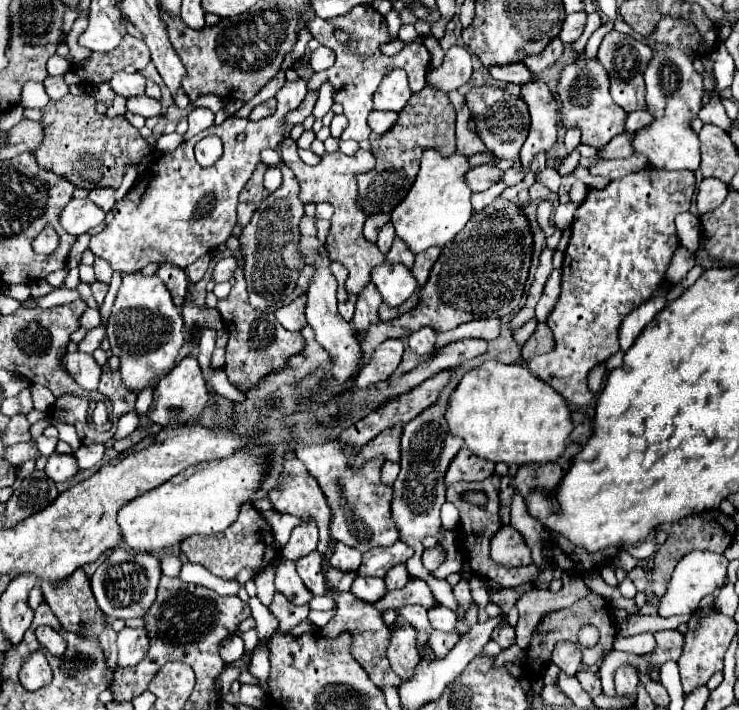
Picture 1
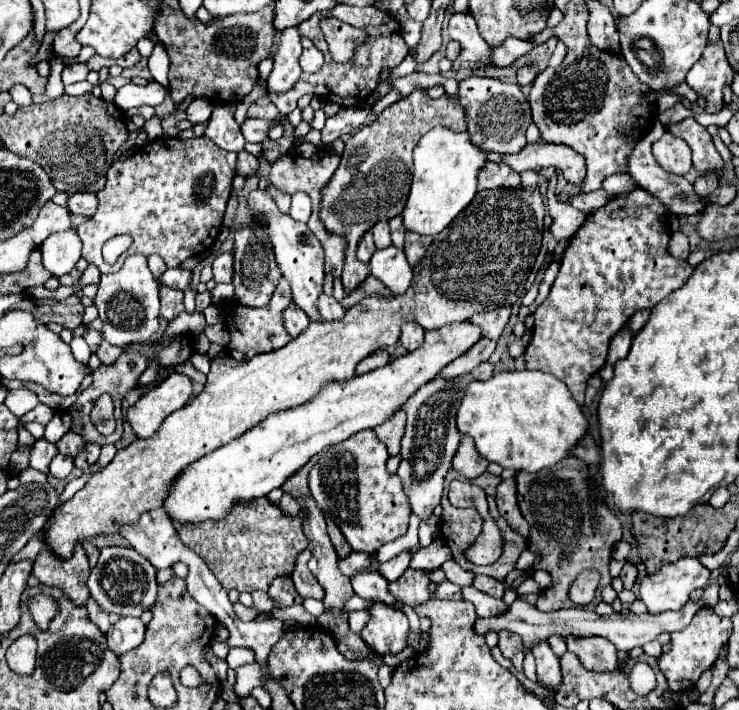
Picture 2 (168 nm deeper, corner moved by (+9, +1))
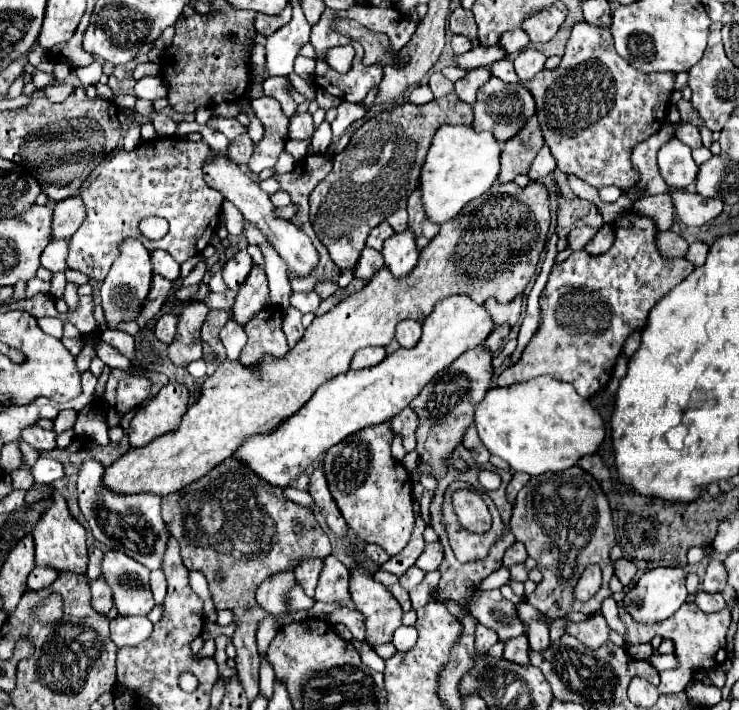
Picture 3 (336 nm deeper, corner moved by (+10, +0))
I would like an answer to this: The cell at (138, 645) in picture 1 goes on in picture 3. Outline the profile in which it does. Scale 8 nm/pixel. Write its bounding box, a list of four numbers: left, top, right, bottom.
[110,616,152,648]

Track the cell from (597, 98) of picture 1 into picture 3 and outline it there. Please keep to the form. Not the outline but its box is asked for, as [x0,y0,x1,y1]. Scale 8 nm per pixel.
[524,24,676,190]

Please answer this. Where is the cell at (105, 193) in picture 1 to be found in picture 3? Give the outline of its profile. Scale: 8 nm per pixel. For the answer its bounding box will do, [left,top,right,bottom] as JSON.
[52,196,84,240]

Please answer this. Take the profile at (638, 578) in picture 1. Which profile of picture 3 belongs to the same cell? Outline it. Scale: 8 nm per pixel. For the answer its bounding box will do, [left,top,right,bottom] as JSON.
[614,558,636,588]

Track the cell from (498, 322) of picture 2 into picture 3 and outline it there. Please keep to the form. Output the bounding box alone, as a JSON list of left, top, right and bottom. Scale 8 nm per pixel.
[486,296,524,326]

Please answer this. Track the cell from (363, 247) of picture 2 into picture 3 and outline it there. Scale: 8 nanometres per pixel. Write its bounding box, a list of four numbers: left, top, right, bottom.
[354,248,384,280]

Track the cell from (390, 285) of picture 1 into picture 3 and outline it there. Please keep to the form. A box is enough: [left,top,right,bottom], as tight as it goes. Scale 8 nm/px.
[382,230,420,276]

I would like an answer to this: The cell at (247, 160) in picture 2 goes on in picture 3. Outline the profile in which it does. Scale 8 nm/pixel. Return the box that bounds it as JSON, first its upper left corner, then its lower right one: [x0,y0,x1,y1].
[228,134,254,166]

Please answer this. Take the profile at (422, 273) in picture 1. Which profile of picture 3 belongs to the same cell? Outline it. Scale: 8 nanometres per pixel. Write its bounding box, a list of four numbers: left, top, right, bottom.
[408,186,438,248]

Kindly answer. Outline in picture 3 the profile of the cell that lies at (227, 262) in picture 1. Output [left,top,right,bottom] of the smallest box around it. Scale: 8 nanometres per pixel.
[222,250,254,290]

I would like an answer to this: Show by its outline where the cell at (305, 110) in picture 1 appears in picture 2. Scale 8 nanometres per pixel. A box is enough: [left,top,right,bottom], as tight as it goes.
[241,119,283,143]

